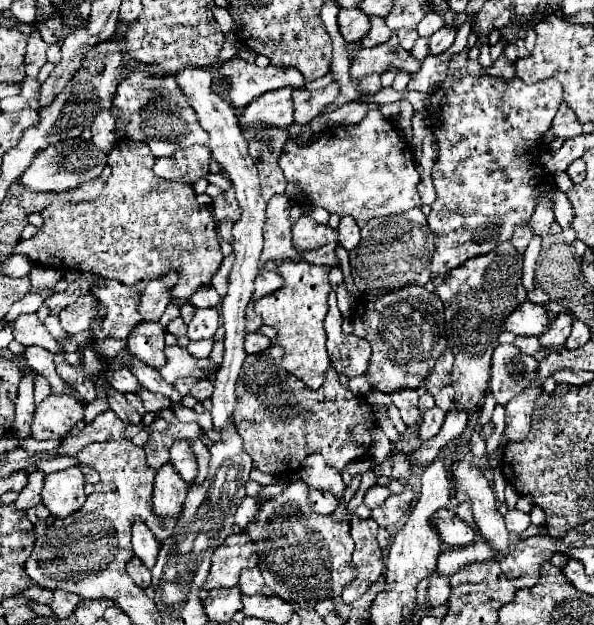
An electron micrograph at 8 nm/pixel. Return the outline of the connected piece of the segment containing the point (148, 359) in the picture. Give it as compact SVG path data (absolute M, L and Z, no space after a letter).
M139 323L127 339L129 353L149 367L163 367L165 357L165 327L161 323Z

